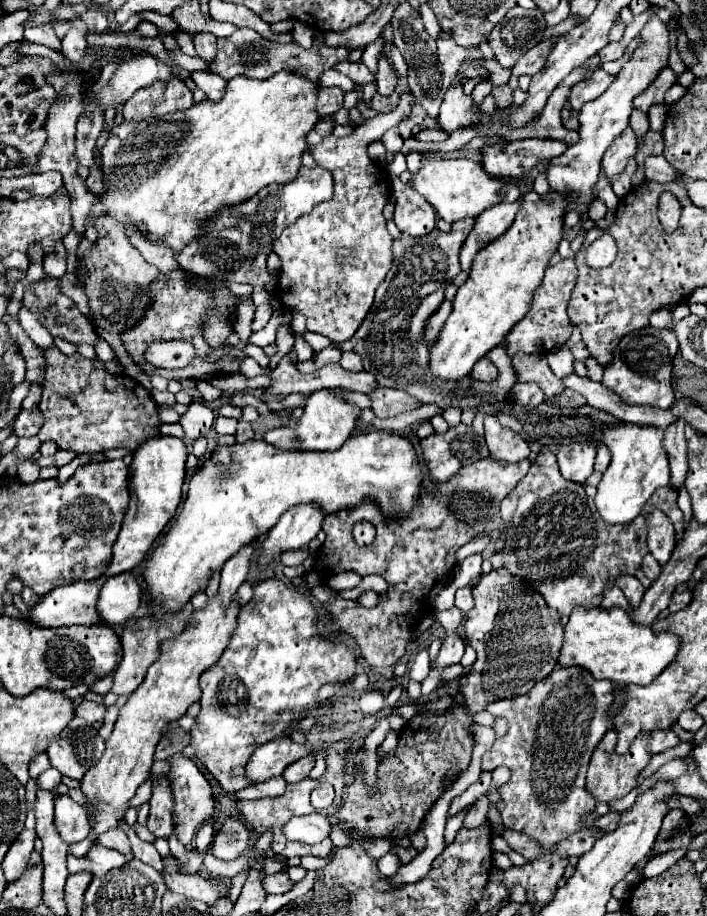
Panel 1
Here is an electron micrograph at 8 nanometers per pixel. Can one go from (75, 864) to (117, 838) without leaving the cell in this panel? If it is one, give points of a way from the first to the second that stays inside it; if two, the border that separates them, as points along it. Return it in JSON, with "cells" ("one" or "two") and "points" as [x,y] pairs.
{"cells":"two","points":[[96,843],[100,844],[101,846],[107,847],[108,849],[119,851],[120,853],[122,853],[122,855],[124,855],[127,862]]}

